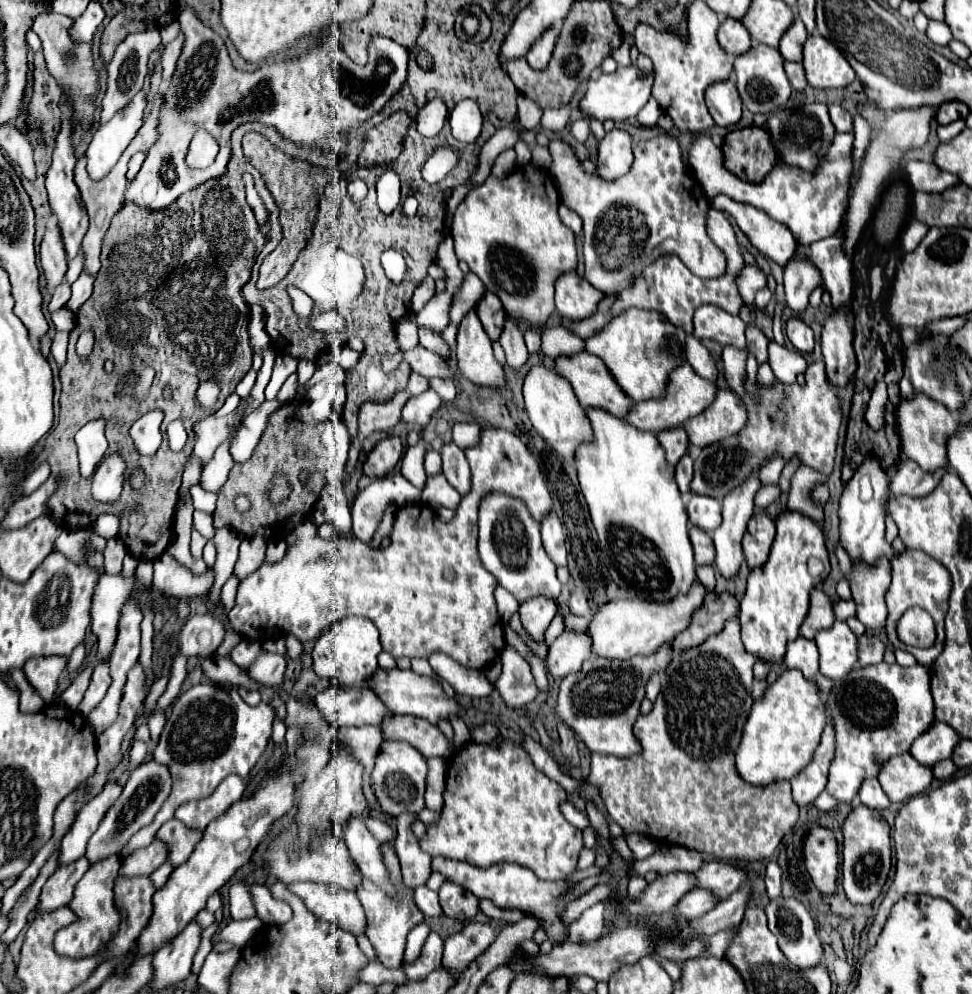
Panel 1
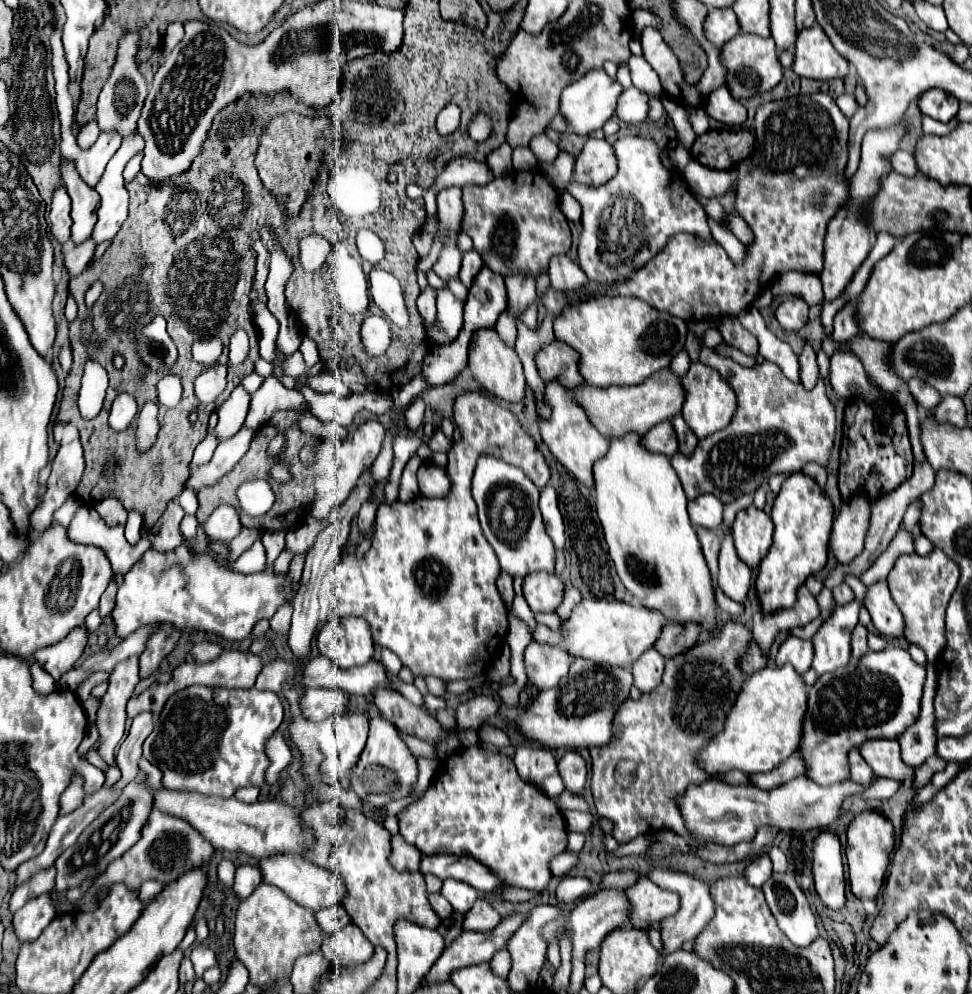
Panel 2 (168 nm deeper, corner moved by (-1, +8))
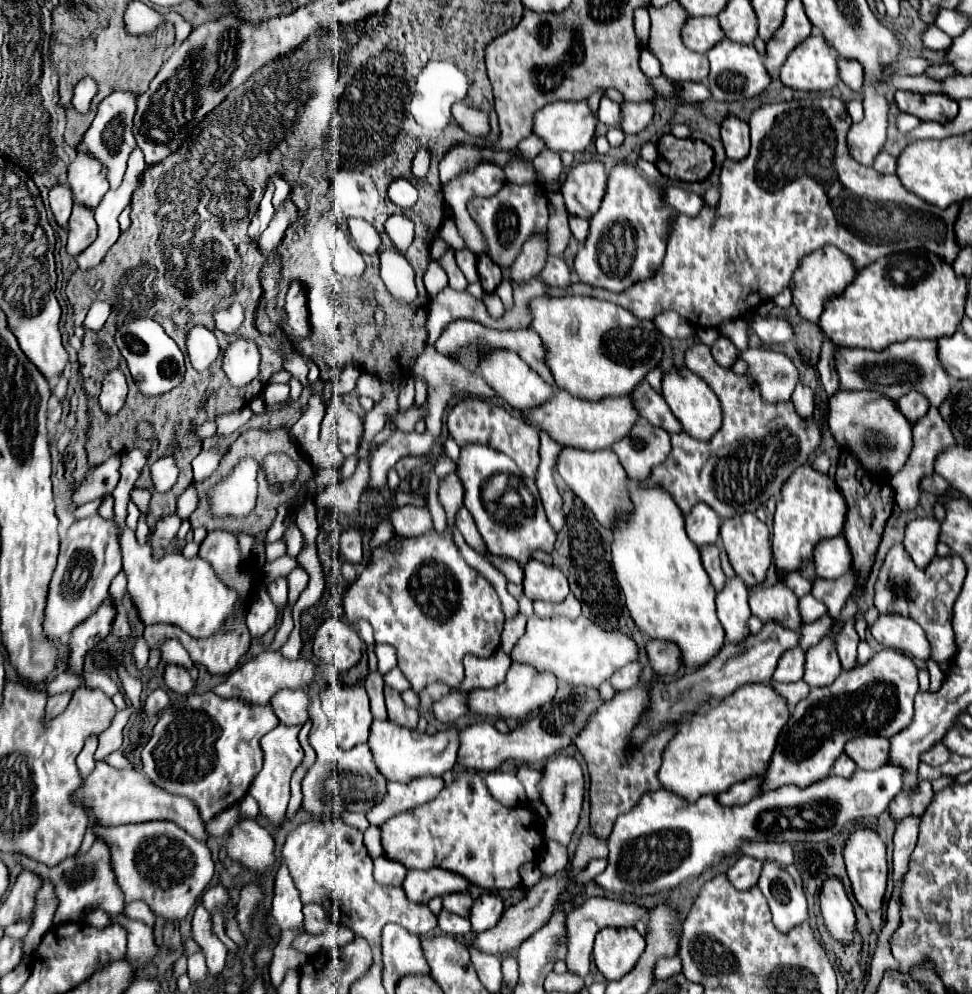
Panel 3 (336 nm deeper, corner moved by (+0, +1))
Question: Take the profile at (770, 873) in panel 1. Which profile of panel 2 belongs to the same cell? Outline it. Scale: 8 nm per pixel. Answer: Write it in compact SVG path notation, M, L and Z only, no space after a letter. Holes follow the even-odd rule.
M761 853L749 867L747 867L747 881L753 885L753 887L763 887L767 883L767 879L771 877L773 873L773 863L769 859L767 853Z

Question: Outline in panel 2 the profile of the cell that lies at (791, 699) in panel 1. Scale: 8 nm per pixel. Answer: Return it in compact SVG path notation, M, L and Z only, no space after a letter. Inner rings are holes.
M791 665L779 667L779 669L761 669L747 677L743 683L743 693L739 693L731 713L727 715L725 729L719 733L701 753L699 753L699 765L707 773L725 773L731 769L739 769L743 773L765 773L771 769L777 769L787 757L791 757L799 749L799 737L803 737L803 715L807 713L807 685L799 673Z

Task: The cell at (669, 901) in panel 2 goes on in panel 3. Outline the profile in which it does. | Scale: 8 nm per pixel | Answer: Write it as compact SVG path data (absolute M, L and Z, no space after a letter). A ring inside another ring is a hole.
M586 898L580 906L572 908L566 912L566 946L568 946L568 954L566 954L566 964L570 972L576 972L578 976L586 976L588 968L590 968L590 956L592 956L592 944L594 944L594 936L598 930L614 926L632 926L636 920L644 918L644 910L636 904L624 904L620 900L608 900L608 898Z

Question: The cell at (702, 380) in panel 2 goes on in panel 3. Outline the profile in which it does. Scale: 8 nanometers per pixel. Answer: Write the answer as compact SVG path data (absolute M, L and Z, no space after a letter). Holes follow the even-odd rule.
M674 366L668 374L664 374L662 396L668 402L674 416L680 420L686 434L694 436L696 440L710 440L710 436L714 436L718 432L718 428L722 424L720 402L714 396L714 392L710 392L710 386L700 376L690 372L686 366Z

